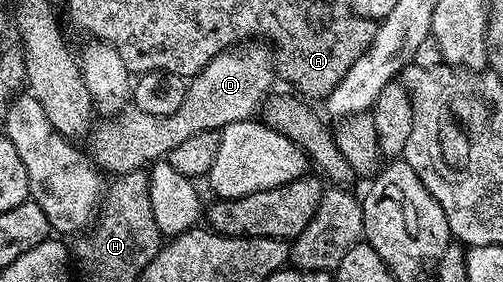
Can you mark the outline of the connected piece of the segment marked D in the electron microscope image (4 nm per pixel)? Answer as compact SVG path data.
M238 43L223 49L186 84L183 103L175 115L122 111L112 120L102 120L102 125L100 122L87 138L88 156L98 170L110 169L113 175L142 172L154 162L168 158L179 143L199 135L199 131L219 131L231 123L250 120L270 96L273 77L275 81L275 57L268 44Z

